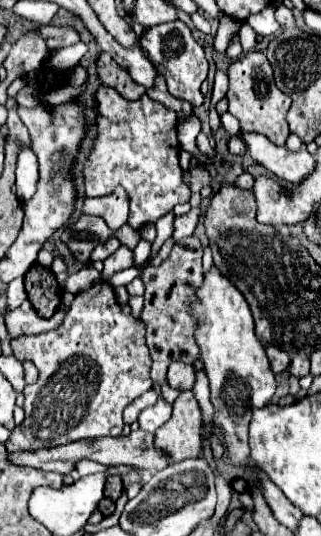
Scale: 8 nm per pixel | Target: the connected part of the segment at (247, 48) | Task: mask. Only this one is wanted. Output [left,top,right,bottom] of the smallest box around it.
[242,23,254,53]

